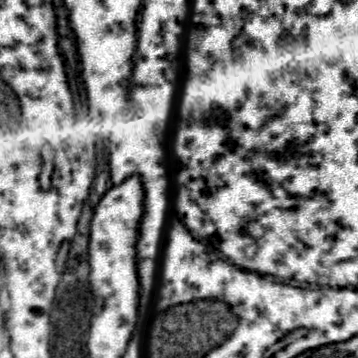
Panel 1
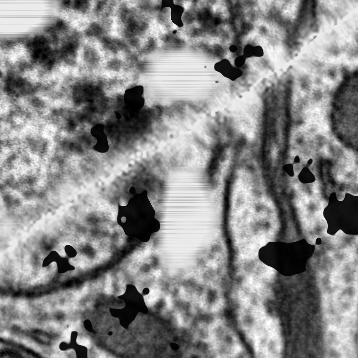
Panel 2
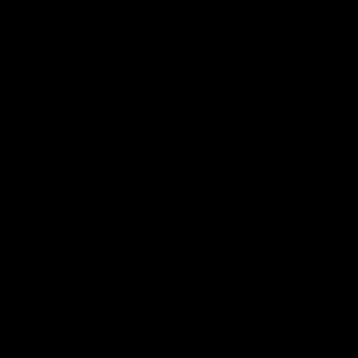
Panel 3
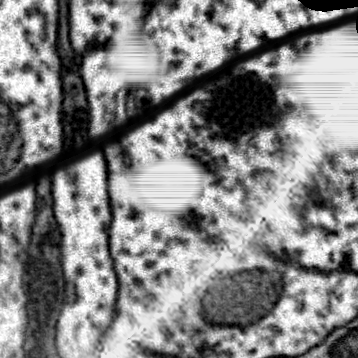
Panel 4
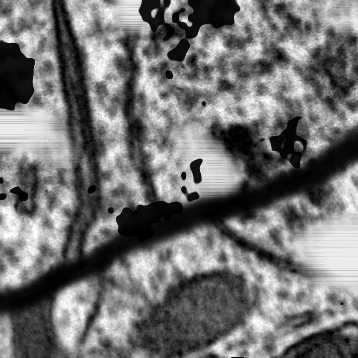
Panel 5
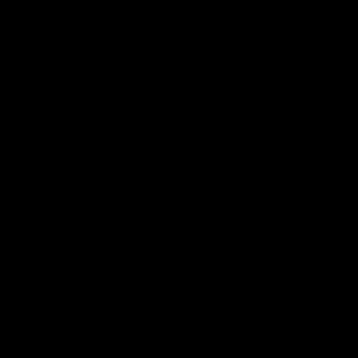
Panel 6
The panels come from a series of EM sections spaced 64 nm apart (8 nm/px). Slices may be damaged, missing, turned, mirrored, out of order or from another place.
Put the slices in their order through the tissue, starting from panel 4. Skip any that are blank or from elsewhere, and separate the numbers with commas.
4, 2, 5, 1

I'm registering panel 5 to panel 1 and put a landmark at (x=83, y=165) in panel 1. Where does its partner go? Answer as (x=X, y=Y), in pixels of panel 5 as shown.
(x=66, y=187)

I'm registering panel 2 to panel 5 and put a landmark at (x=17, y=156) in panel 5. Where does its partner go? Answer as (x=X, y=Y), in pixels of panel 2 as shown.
(x=338, y=149)

